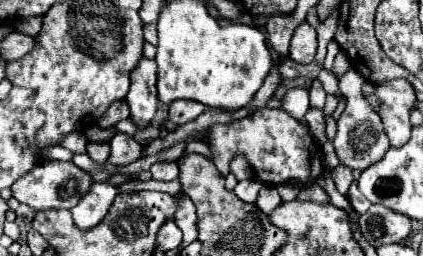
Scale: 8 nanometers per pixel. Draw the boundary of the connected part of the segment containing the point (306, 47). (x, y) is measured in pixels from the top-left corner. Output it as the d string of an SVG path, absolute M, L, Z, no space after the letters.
M304 20L292 36L290 58L298 64L310 64L316 56L316 30Z

